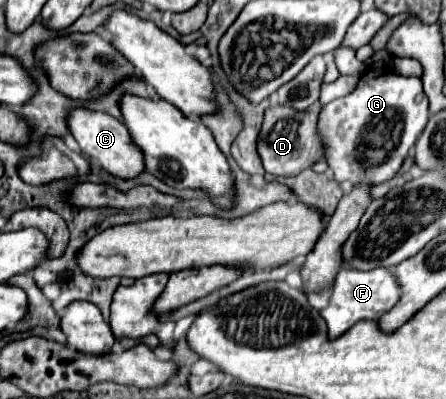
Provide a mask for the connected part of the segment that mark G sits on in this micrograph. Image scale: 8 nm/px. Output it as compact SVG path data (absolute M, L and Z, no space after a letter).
M388 68L364 70L358 86L348 96L336 98L330 104L326 104L320 114L318 130L326 146L326 160L332 170L332 176L338 182L352 182L352 184L368 182L372 186L394 178L408 150L414 146L416 138L424 130L426 122L428 122L428 98L424 96L420 78L400 76Z

